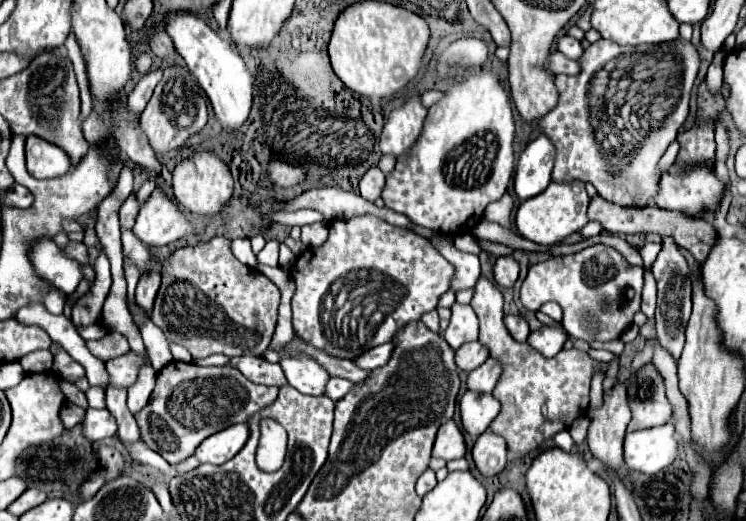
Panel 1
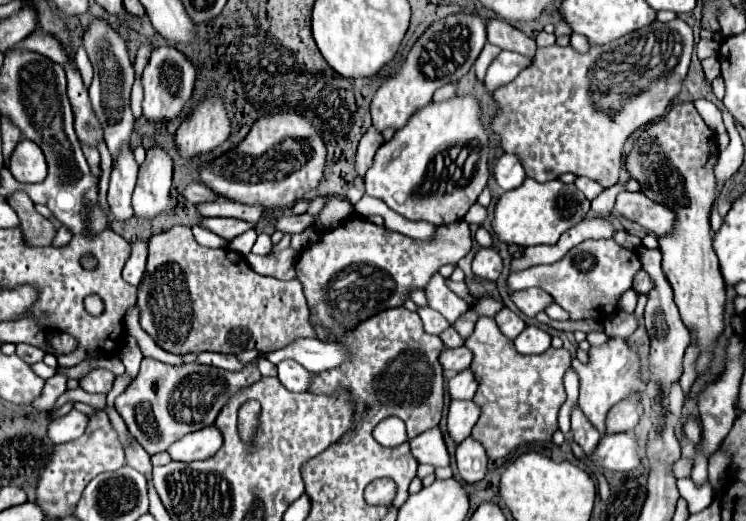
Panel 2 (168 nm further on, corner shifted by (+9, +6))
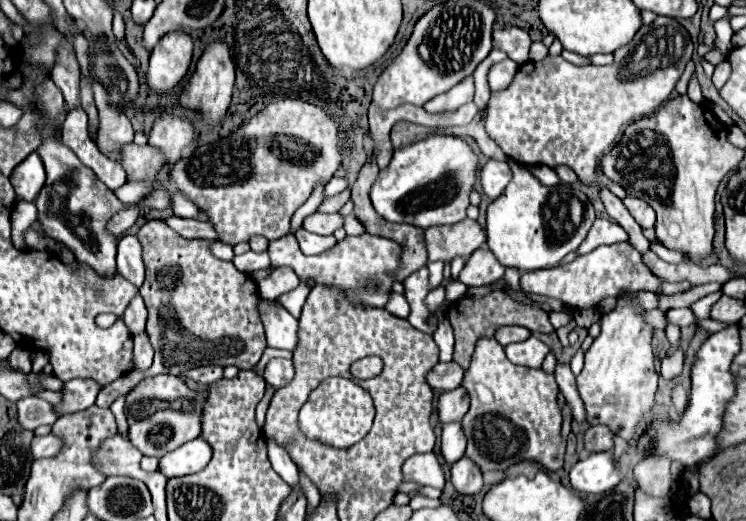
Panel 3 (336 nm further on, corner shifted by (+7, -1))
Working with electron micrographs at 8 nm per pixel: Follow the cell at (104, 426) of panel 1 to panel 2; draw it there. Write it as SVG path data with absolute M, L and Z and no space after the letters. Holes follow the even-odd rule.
M70 410L66 416L60 416L56 420L52 420L50 424L50 440L54 440L56 444L62 442L70 442L80 438L86 432L90 418L78 410Z

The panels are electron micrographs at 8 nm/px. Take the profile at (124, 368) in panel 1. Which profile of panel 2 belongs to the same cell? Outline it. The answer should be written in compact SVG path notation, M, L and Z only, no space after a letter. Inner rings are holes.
M104 368L92 370L84 380L80 380L80 388L86 392L96 392L96 394L108 394L112 390L112 384L116 380L116 374Z

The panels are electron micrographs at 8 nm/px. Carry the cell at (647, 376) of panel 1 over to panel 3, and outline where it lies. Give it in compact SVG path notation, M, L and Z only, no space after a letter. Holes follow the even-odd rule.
M606 425L588 427L584 433L584 449L586 453L600 453L612 449L612 431Z

